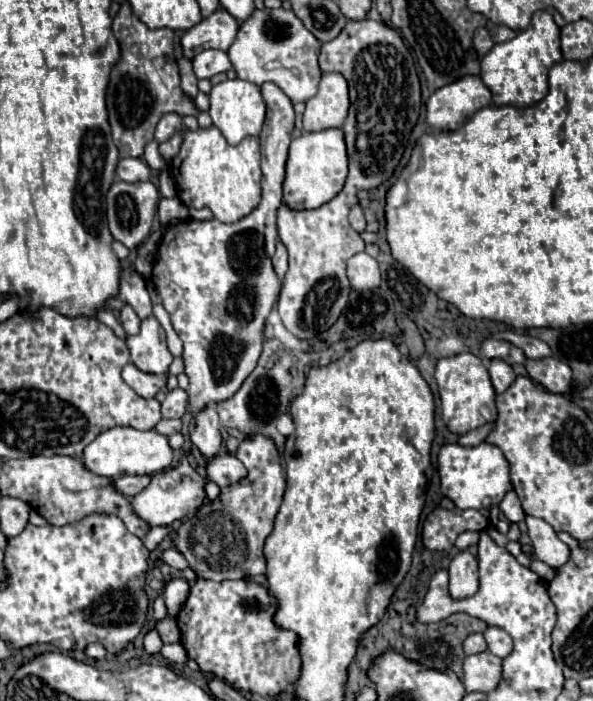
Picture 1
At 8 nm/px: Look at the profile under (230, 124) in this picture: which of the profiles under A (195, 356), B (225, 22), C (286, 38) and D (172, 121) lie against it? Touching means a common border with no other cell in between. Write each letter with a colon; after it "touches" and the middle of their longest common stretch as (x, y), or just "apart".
A: touches (265, 110)
B: apart
C: touches (248, 80)
D: apart

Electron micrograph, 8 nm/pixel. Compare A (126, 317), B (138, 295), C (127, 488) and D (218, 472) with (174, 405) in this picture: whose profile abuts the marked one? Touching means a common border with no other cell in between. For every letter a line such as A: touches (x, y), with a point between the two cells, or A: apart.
A: apart
B: apart
C: apart
D: apart

